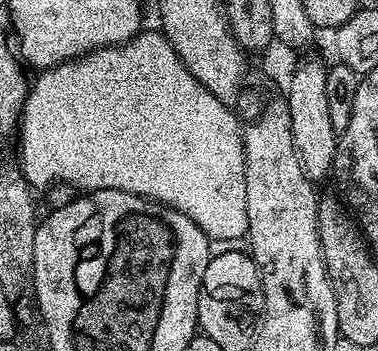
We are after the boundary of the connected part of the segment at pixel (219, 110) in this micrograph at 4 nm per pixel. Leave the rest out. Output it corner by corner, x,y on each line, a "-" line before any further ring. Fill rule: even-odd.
140,31
131,41
125,41
123,45
109,45
103,49
93,49
90,53
85,53
82,57
75,57
72,61
62,61
58,65
54,65
50,69
41,70
37,74
38,77
33,78
32,84
29,86
26,94
26,102
22,108
22,120
20,122
20,134
22,133
22,146
18,149
18,157
16,156
16,164
22,170
24,179
35,190
42,189
42,191
49,190
50,186
55,183
65,183
74,186
78,191
93,191
96,189
115,189
116,191
124,191
132,195
140,195
141,197
148,197
152,201
159,201
162,205
172,207
176,211
180,211
184,215
188,215
188,219
192,219
192,223
196,223
196,227
200,227
200,231
204,231
211,242
218,243
218,241
230,241
226,243
238,243
238,241
247,236
246,228
248,227
248,207
244,203
244,151
242,150
242,134
244,132
243,126
238,126
238,121
234,118
234,113
230,110
231,106
225,101
216,99
216,95
212,95
212,91
208,91
195,77
188,71
188,67
184,67
184,63
176,55
176,51
172,47
172,43
168,43
168,39
161,31
154,31
154,33
146,33
147,31

